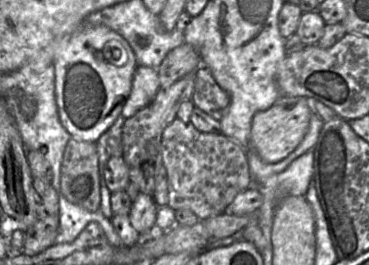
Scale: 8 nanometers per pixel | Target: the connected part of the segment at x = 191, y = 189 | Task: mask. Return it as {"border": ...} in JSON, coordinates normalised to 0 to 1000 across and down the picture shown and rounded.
{"border":[[[477,442],[444,491],[439,506],[439,611],[450,634],[455,657],[455,721],[458,721],[458,758],[455,777],[472,792],[504,785],[515,789],[528,804],[539,826],[558,826],[575,815],[593,811],[610,800],[621,770],[634,755],[634,747],[656,721],[680,702],[680,657],[675,642],[672,604],[669,604],[669,566],[656,558],[640,532],[610,513],[602,502],[556,502],[537,494],[518,460],[496,460],[482,442]]]}

